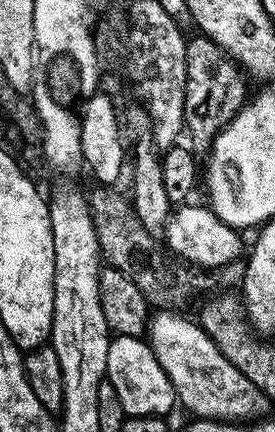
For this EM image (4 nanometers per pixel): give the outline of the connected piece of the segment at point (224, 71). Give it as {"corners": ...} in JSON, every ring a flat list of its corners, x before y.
{"corners":[[205,36,191,37,186,43,186,91,184,130,195,147,209,147,219,132,240,113,248,101,247,75,230,55]]}

